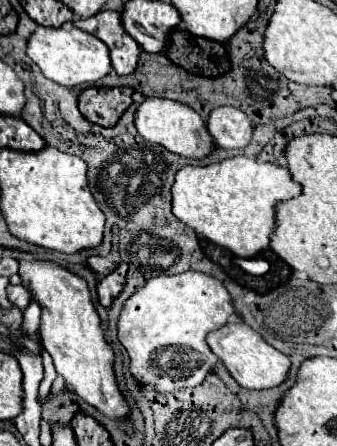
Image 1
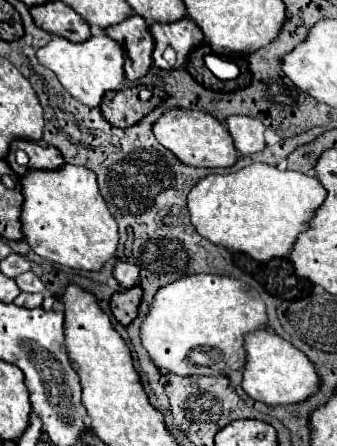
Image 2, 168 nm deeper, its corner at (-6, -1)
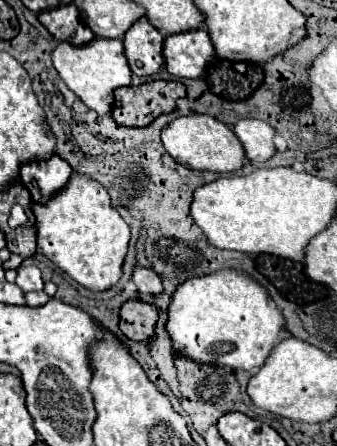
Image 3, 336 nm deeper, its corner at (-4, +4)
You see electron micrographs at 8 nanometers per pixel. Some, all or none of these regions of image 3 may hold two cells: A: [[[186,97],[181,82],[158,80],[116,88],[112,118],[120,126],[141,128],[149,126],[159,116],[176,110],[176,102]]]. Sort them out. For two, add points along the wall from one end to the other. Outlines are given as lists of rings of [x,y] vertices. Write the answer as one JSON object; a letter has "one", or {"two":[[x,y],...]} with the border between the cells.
{"A":"one"}

